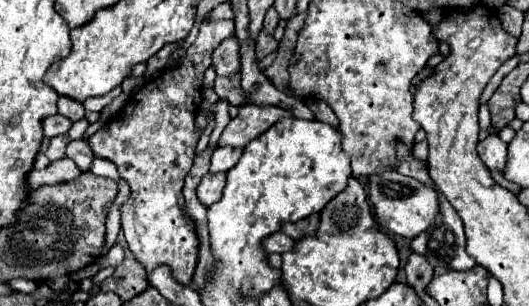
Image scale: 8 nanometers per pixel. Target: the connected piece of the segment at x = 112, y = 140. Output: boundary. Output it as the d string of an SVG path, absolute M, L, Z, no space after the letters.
M233 20L203 22L197 40L187 48L183 60L147 80L127 100L123 110L89 138L93 152L111 160L119 168L119 176L131 186L131 198L121 208L121 228L129 250L145 266L147 274L157 266L169 266L173 278L183 286L191 284L199 246L193 222L181 206L183 180L191 170L199 142L199 130L195 130L193 118L199 108L203 72L211 66L211 52L221 40L233 36L233 32Z

